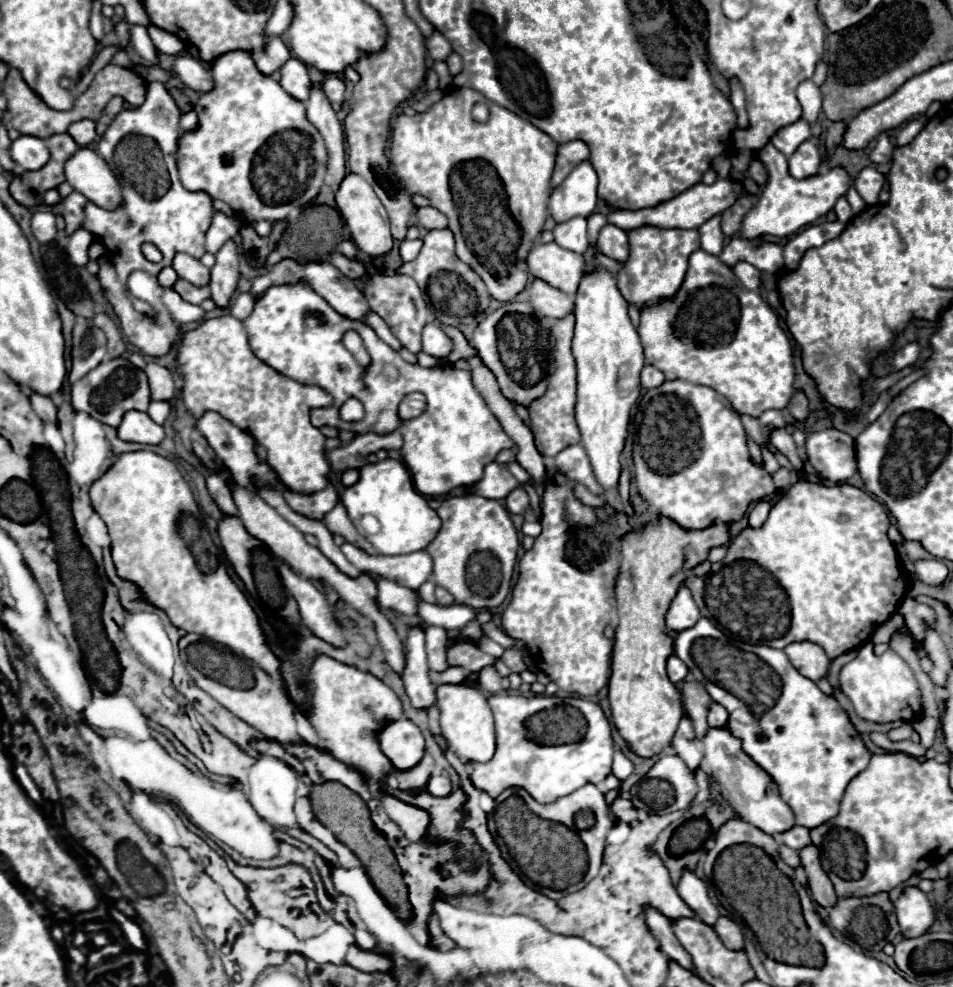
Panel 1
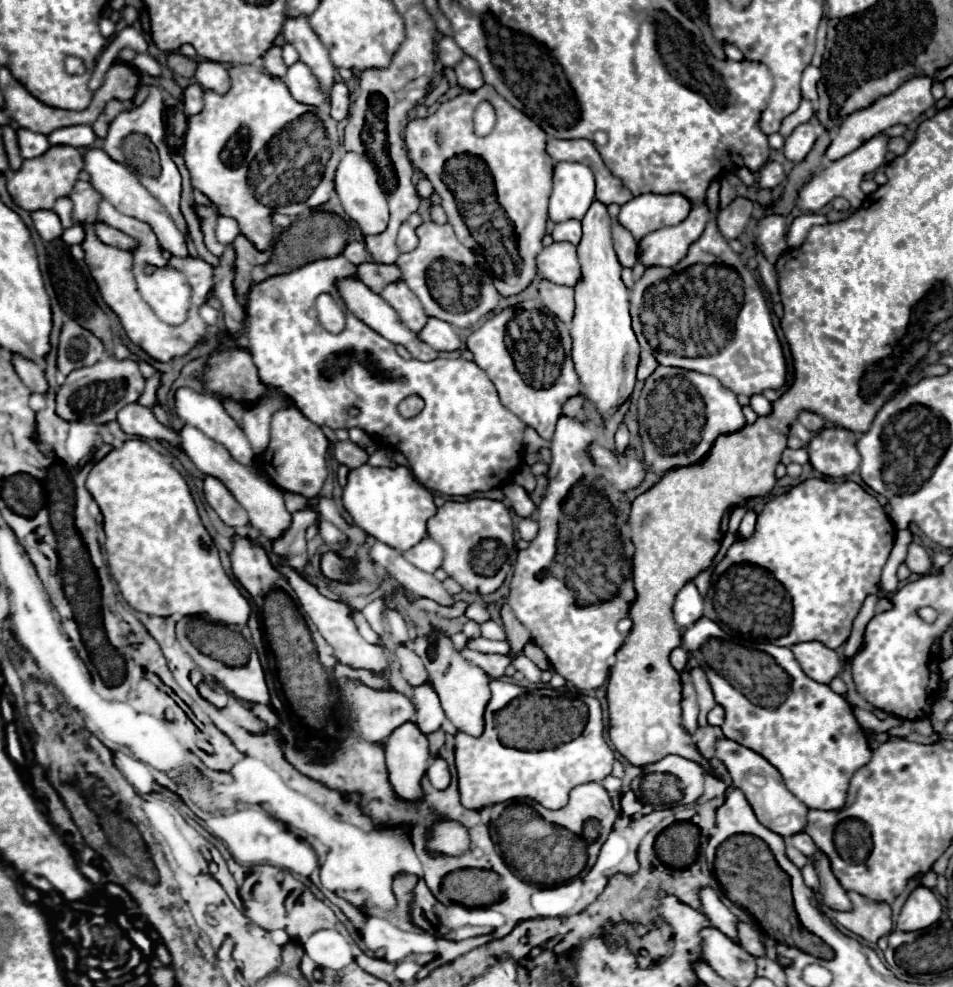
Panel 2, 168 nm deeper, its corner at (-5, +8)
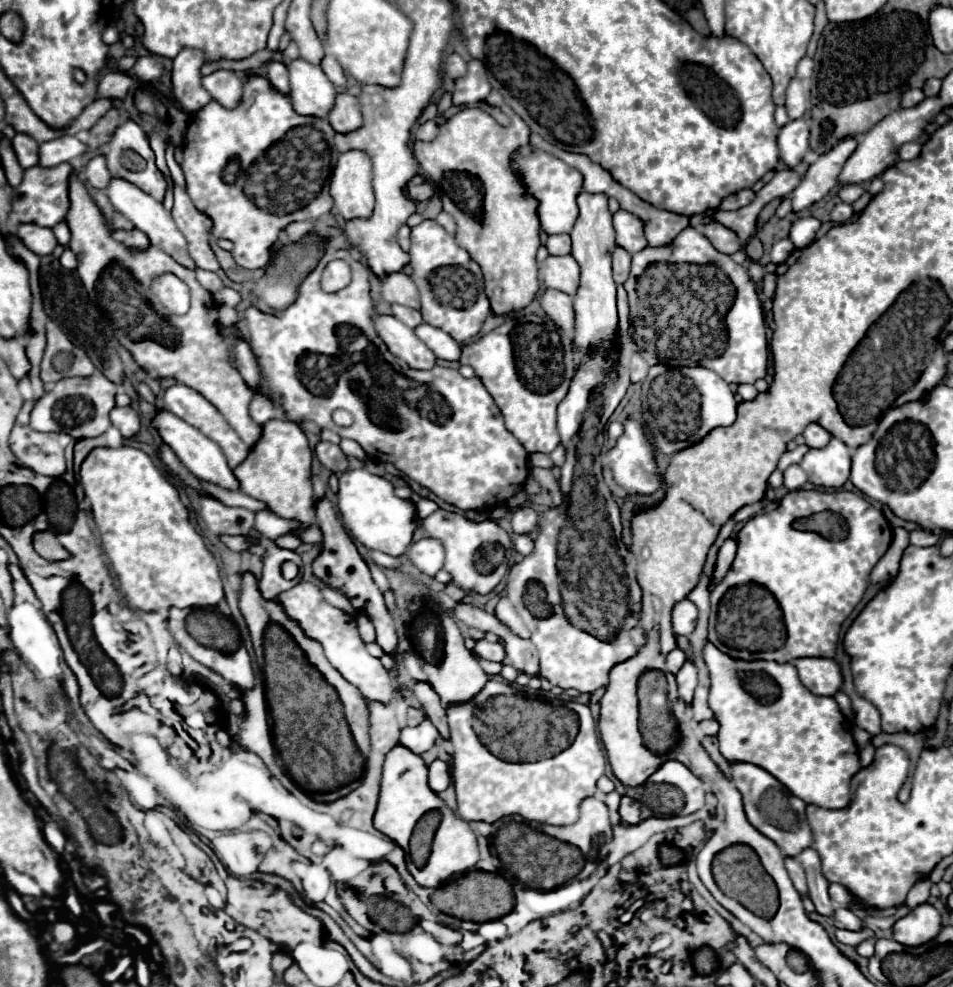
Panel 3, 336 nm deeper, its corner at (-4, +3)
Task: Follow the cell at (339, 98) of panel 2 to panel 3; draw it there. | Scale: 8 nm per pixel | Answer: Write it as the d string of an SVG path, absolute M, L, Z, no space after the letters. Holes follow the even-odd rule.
M339 93L327 119L333 125L333 129L339 133L349 133L357 129L357 125L361 125L359 101L349 93Z

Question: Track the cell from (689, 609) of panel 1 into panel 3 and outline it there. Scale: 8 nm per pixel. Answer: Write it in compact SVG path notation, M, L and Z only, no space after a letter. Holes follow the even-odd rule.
M689 599L679 601L673 607L673 631L675 635L689 635L693 633L697 623L697 607Z

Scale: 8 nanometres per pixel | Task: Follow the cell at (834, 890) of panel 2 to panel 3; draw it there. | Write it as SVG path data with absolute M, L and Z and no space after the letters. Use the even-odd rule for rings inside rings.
M843 907L843 909L837 909L833 913L833 925L835 927L841 927L841 929L851 929L851 931L857 931L863 927L861 919L849 909L849 907Z

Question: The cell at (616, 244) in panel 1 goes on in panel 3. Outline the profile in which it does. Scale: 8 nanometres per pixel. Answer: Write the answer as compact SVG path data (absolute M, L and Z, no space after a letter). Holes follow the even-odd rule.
M615 247L613 251L613 279L615 283L625 283L629 277L631 255L623 247Z

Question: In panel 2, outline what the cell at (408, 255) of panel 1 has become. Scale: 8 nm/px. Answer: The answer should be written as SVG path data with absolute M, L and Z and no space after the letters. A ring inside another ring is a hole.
M404 222L398 232L398 248L400 252L412 252L416 246L418 246L418 236L414 228L408 222Z

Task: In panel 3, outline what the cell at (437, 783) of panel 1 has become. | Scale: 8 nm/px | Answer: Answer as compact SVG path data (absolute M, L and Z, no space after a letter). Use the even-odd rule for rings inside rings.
M435 759L431 765L429 765L429 787L439 793L439 791L445 791L447 787L451 785L451 771L449 771L449 765L441 759Z

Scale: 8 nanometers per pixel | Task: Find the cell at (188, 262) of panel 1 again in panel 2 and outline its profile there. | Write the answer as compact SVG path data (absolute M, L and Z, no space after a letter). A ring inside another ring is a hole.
M90 148L86 154L84 154L84 168L86 172L92 176L90 178L90 184L102 194L104 200L108 200L118 212L126 214L126 216L132 216L132 218L138 218L146 224L150 224L150 228L154 228L154 234L158 236L158 244L168 250L170 254L174 256L188 256L188 250L186 250L186 242L184 242L184 236L182 232L178 230L178 226L174 224L174 220L170 220L168 212L162 208L162 204L158 204L158 200L154 200L154 196L140 184L138 176L126 168L124 164L118 164L114 162L104 150L98 150L98 148Z

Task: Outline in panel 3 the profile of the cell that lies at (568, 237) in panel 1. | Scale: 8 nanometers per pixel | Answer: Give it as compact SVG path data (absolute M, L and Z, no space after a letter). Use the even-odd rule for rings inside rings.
M567 233L561 235L549 235L545 247L551 255L569 255L571 253L571 237Z

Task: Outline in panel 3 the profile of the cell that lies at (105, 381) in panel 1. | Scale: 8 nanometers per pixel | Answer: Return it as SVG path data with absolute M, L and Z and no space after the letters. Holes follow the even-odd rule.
M101 371L91 377L67 377L57 381L53 391L45 393L31 411L31 427L35 431L65 431L75 439L99 437L111 427L109 413L115 407L119 385L109 381Z

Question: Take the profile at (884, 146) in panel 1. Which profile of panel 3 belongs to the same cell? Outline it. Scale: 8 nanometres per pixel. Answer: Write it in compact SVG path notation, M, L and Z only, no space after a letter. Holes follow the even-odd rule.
M915 141L899 147L899 159L915 159L919 153L921 153L921 145Z

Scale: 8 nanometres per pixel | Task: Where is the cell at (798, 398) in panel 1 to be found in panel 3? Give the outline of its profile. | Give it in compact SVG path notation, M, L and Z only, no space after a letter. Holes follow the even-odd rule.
M809 423L809 425L805 427L805 431L803 431L803 437L805 437L805 441L807 441L809 447L817 447L817 449L819 449L821 445L827 445L829 439L831 439L829 431L825 431L819 423Z

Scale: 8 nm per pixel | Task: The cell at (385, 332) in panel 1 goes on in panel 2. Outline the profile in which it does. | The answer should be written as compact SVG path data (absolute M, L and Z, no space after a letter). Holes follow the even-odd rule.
M428 318L428 324L422 328L420 338L438 352L442 352L442 350L452 352L462 346L454 326L444 320L438 320L438 318Z

